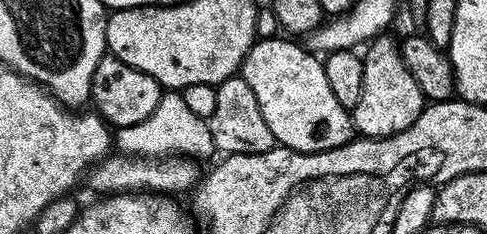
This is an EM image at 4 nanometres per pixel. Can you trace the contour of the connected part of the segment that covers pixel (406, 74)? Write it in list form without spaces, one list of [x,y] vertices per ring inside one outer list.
[[[390,35],[374,38],[364,53],[364,91],[352,109],[355,130],[363,138],[396,135],[412,127],[424,106],[424,96],[412,72],[402,61],[399,46]]]

